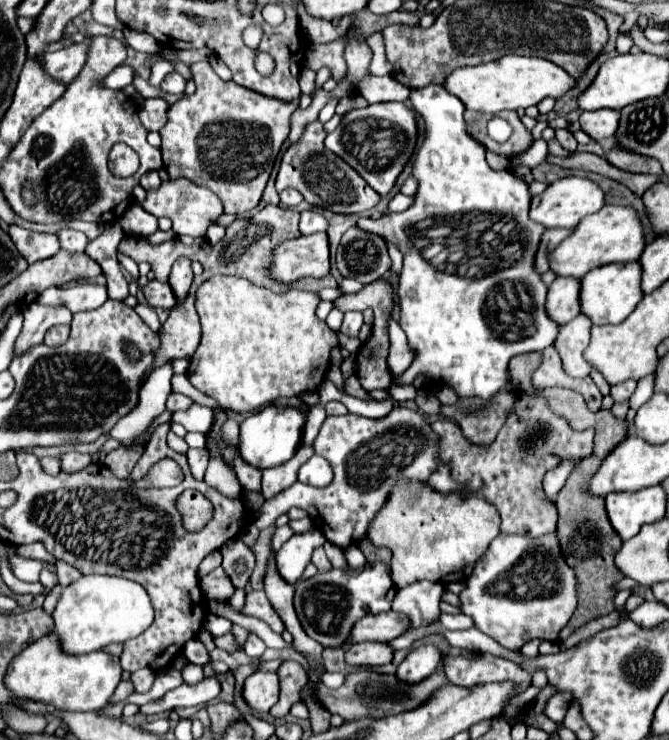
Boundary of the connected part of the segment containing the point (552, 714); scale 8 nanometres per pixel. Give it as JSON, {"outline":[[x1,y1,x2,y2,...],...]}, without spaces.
{"outline":[[562,691,562,693,556,693,552,695,548,701,546,701,546,707,544,707,544,715,548,719,552,719,554,723,562,723,564,721,564,715,568,711,568,705,572,701,572,695,568,691]]}

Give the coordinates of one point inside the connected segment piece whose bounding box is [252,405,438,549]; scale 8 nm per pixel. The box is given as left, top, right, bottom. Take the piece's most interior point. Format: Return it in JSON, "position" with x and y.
{"position":[368,456]}

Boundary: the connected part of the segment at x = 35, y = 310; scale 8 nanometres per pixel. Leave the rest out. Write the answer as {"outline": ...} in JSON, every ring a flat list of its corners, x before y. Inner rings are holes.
{"outline":[[32,303,30,307,26,307,24,311,24,329,20,333,20,337,16,339,16,355,20,355,22,351,26,351,26,347,38,345,42,343,46,331,54,325,68,325,72,321,72,313,60,305,60,307,50,307,50,305,40,305,40,303]]}

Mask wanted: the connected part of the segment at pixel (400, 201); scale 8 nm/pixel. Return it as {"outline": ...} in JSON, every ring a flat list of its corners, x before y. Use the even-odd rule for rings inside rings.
{"outline":[[402,193,396,194,388,204,388,210,402,212,409,208,414,202,414,196,406,196]]}

